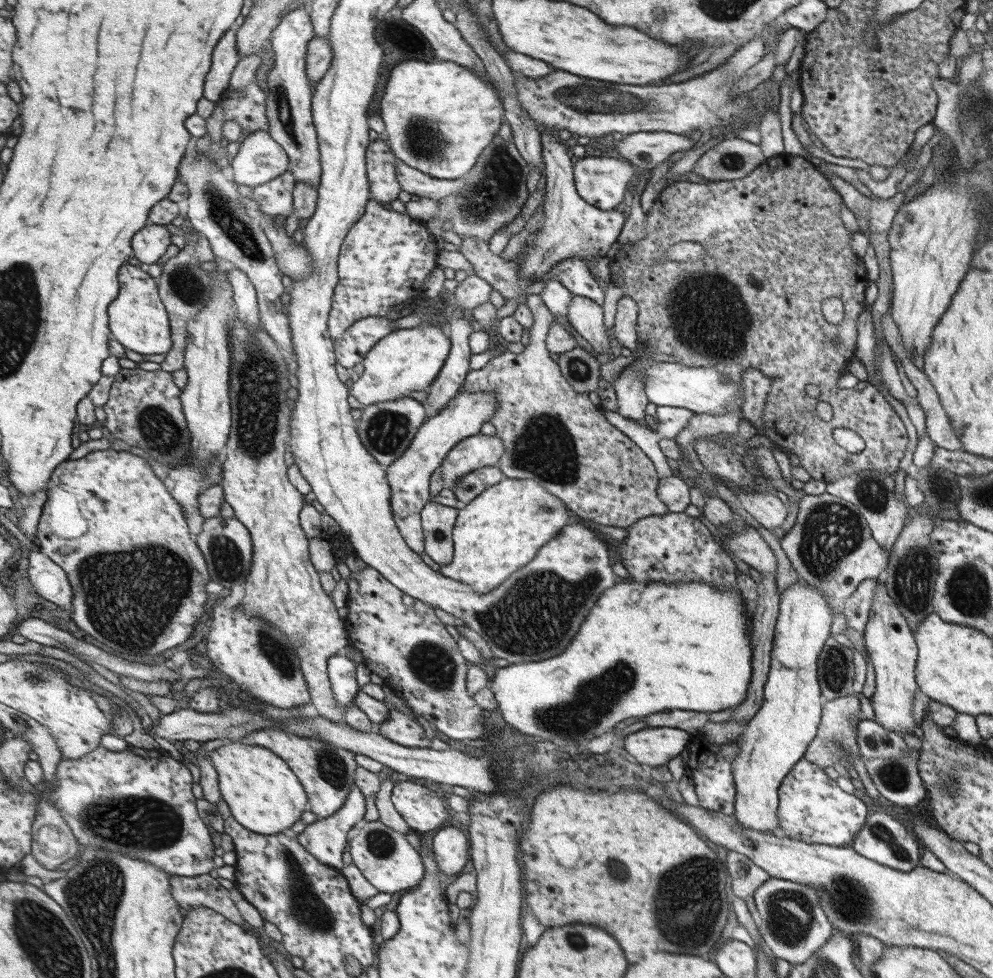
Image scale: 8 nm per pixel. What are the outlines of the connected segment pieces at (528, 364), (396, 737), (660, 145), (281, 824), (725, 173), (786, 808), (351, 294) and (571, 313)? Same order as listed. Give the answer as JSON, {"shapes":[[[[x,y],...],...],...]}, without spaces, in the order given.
{"shapes":[[[[539,294],[526,296],[526,304],[533,312],[534,324],[530,328],[531,341],[524,351],[496,353],[483,368],[468,371],[462,388],[465,392],[489,390],[497,398],[498,410],[489,420],[496,428],[496,435],[505,444],[505,454],[497,467],[508,478],[538,481],[569,505],[578,520],[588,518],[602,526],[627,528],[646,517],[668,513],[669,507],[660,495],[662,477],[653,460],[621,429],[610,424],[606,412],[602,412],[602,404],[594,404],[594,396],[572,388],[564,378],[558,360],[554,360],[554,352],[548,348],[549,326],[554,321],[554,315]]],[[[396,707],[389,708],[387,721],[375,725],[378,734],[407,748],[429,748],[431,739],[418,721],[400,712]]],[[[638,132],[626,136],[623,141],[616,141],[613,147],[618,151],[618,156],[624,157],[626,161],[629,161],[639,170],[652,170],[664,163],[674,153],[688,151],[695,144],[690,135],[678,135],[670,132]]],[[[247,739],[247,743],[244,741],[224,744],[222,748],[208,756],[219,770],[224,800],[230,803],[234,816],[246,828],[266,835],[287,833],[302,820],[304,812],[310,810],[310,795],[301,777],[297,772],[294,772],[290,763],[274,750],[258,744],[254,745]]],[[[731,136],[702,155],[693,172],[710,181],[734,180],[746,177],[765,160],[758,144]]],[[[802,758],[785,776],[780,788],[780,824],[787,837],[808,844],[846,847],[863,829],[868,816],[866,803],[844,792],[823,768]]],[[[369,200],[365,215],[350,231],[340,257],[340,283],[330,312],[328,328],[336,344],[354,323],[366,317],[385,317],[392,306],[412,303],[422,297],[422,284],[436,268],[436,240],[426,226],[405,213],[386,210],[381,202]]],[[[573,294],[566,317],[578,334],[592,345],[599,357],[613,357],[612,342],[604,325],[602,305],[588,297]]]]}

